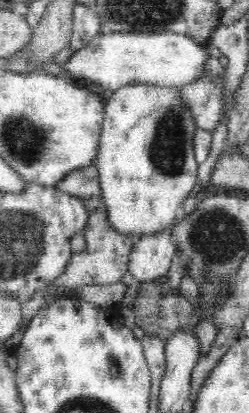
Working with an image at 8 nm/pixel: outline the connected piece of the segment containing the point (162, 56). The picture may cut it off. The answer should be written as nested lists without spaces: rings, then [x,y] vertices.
[[[116,31],[107,34],[99,33],[86,47],[79,49],[60,65],[62,71],[79,77],[88,77],[96,83],[100,83],[107,92],[114,91],[120,86],[129,83],[148,83],[156,86],[178,86],[182,87],[192,83],[196,78],[205,75],[204,67],[207,59],[212,56],[208,53],[206,45],[198,45],[190,36],[181,33],[155,31]]]

